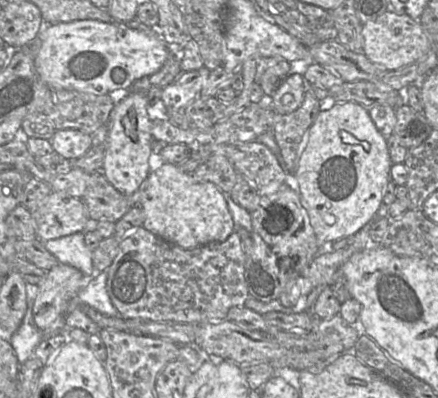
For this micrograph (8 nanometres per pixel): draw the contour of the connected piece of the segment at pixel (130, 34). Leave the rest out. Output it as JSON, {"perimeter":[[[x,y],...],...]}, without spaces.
{"perimeter":[[[87,19],[45,25],[35,43],[34,64],[49,88],[96,95],[129,90],[136,80],[158,72],[170,56],[156,30],[115,21]]]}

